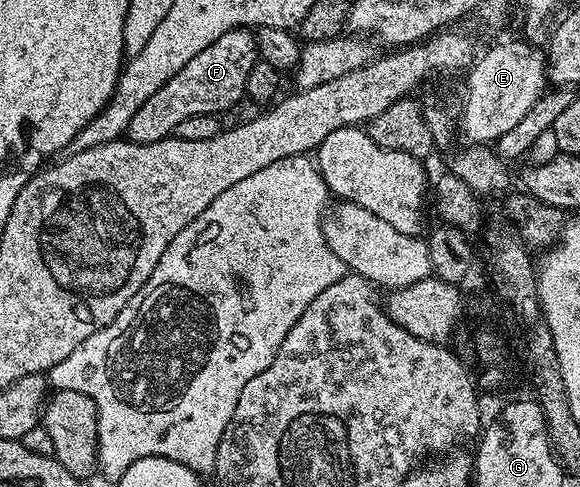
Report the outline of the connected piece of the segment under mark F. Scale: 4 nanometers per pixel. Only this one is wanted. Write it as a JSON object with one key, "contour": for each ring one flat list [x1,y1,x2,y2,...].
{"contour":[[234,28,228,34,220,34,212,46,200,50,185,66,172,74,140,110,136,110,132,122,128,122,126,136,137,144,160,142,167,139,192,114,223,114,238,99,246,96,246,79,252,66,259,60,258,42,255,33,248,28]]}

